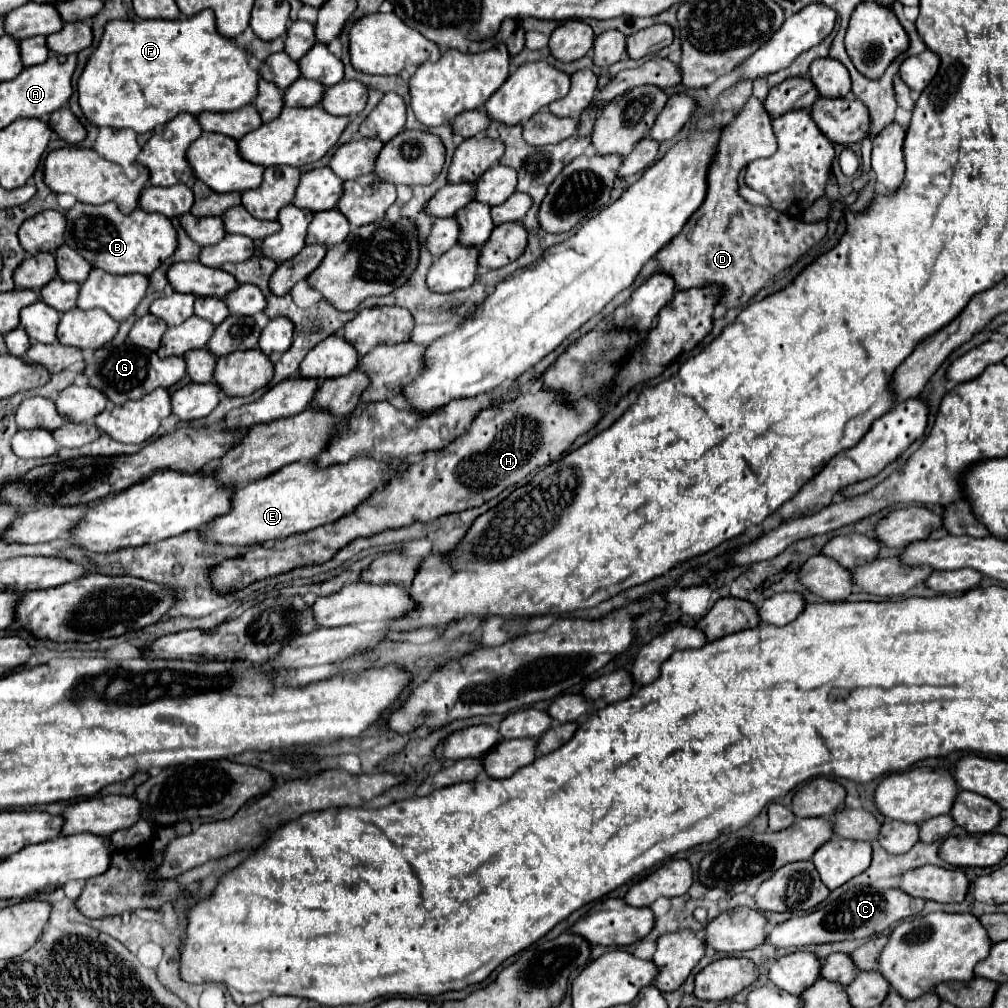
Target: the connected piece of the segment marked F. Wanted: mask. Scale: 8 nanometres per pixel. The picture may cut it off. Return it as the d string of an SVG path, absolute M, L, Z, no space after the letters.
M204 9L194 17L180 17L176 21L110 21L78 79L78 99L84 115L98 127L128 127L136 133L148 133L154 127L166 125L182 111L200 115L202 111L234 111L244 107L254 101L258 81L260 73L248 71L248 51L236 45L234 39L222 37L216 29L214 11Z

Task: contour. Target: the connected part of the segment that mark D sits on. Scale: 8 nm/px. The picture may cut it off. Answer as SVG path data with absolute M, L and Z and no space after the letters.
M752 95L734 121L722 127L716 153L708 169L708 191L704 203L688 219L676 239L656 255L656 273L670 275L676 283L676 291L718 285L722 289L718 305L728 309L742 307L770 279L796 263L798 257L810 251L826 235L826 221L804 223L772 211L770 207L750 205L738 195L736 179L740 169L750 161L770 157L776 151L770 121L770 115L762 109L762 101Z

